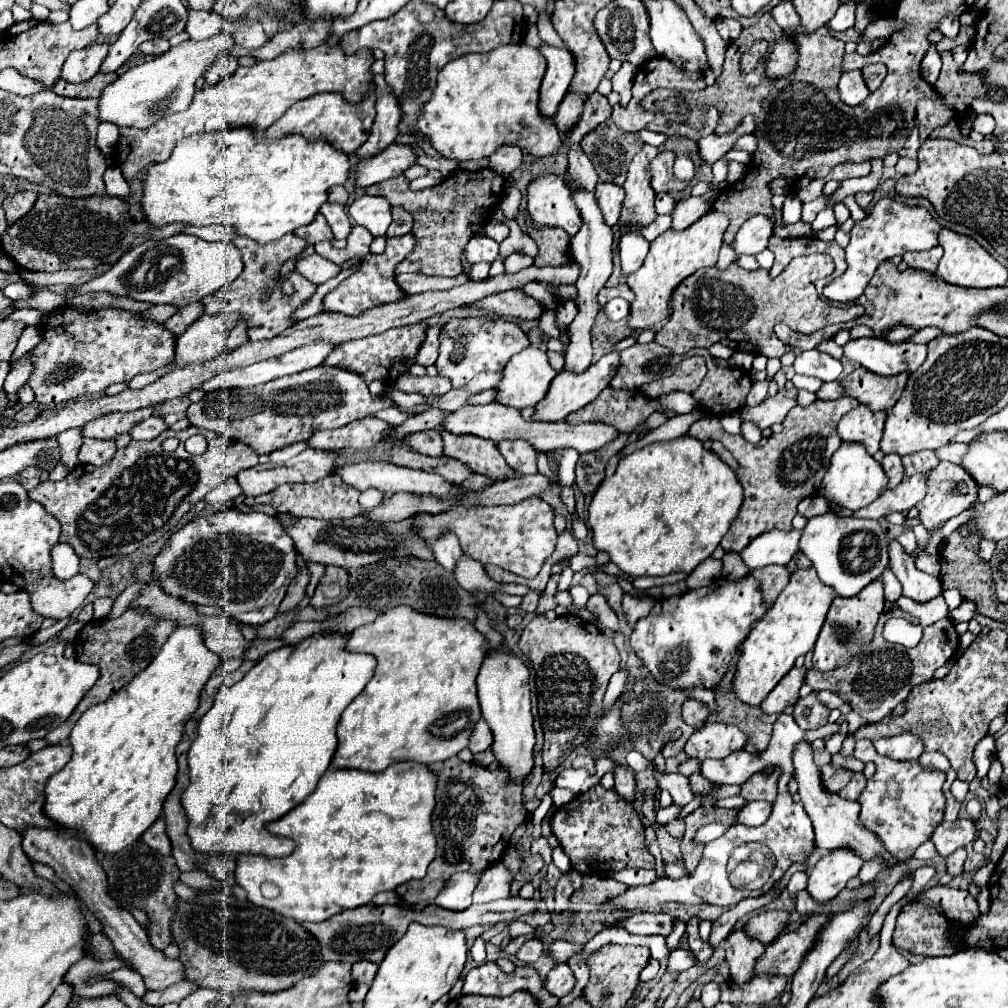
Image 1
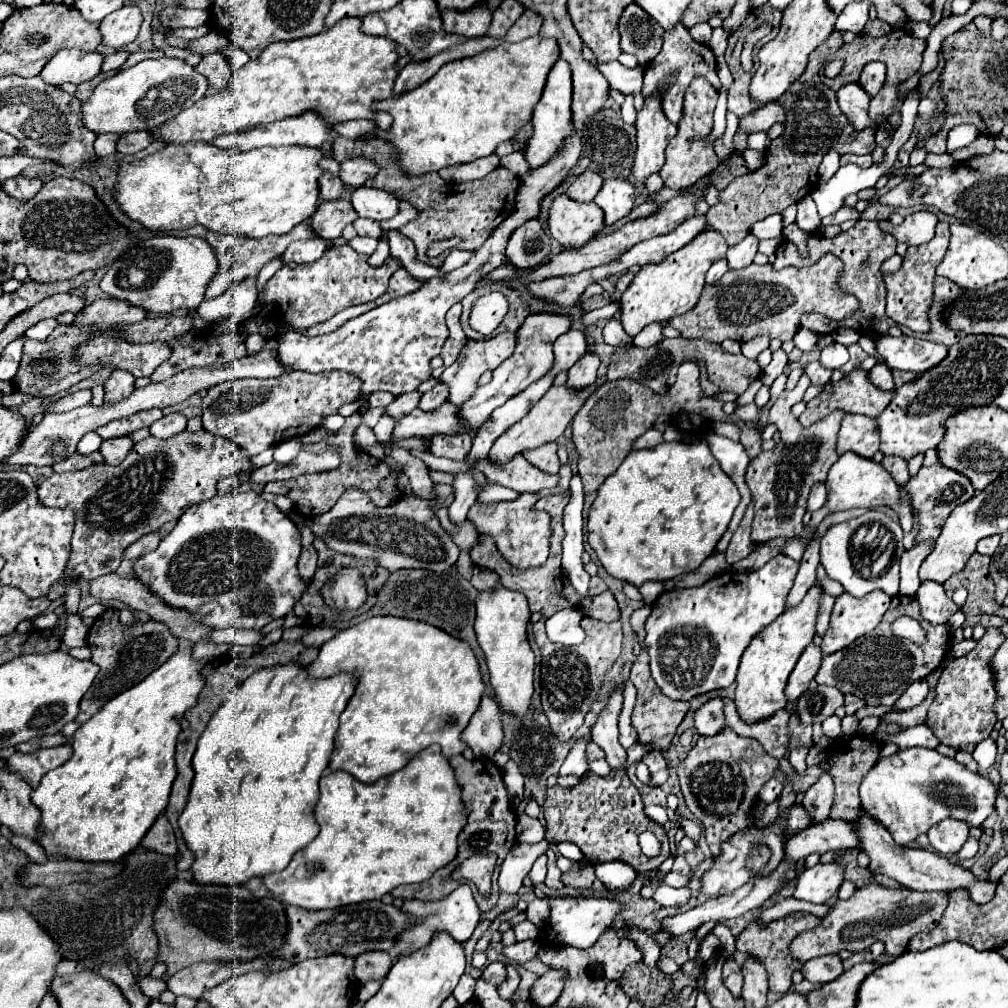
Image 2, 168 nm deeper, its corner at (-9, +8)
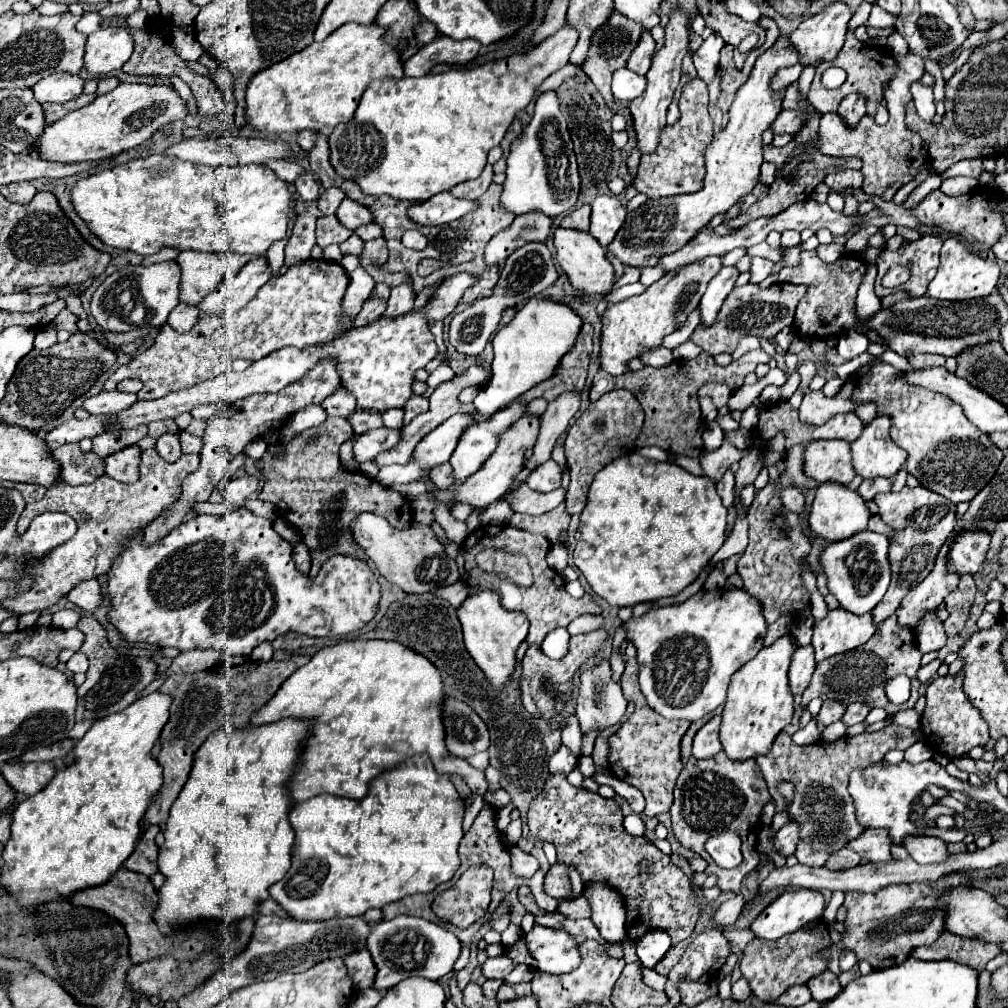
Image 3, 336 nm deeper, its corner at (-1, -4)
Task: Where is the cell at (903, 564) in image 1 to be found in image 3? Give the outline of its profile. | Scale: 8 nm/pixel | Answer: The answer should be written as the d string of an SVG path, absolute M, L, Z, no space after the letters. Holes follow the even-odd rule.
M936 610L922 614L922 618L916 624L916 644L920 652L930 652L930 650L940 650L946 644L946 632L944 632L944 622L938 620Z

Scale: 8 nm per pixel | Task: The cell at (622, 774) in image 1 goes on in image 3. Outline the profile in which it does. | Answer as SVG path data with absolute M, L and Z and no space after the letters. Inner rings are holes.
M606 660L582 672L576 696L576 718L582 734L606 730L608 726L620 722L626 712L626 704L628 702L622 696L620 684L612 680L610 664Z

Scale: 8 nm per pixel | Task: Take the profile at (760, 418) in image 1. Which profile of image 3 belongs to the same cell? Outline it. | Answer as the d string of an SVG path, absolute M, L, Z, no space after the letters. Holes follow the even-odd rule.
M872 362L856 370L834 398L826 398L822 392L806 392L798 414L802 422L820 426L832 416L852 412L856 404L870 400L878 404L878 414L892 418L890 436L908 452L906 470L916 476L922 486L958 504L970 502L996 474L1004 452L992 444L990 436L978 430L954 400L944 394L906 384L900 378L900 372L884 362Z

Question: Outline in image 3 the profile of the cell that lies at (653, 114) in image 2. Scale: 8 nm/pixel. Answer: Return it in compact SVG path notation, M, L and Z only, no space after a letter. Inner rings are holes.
M670 12L670 24L666 28L666 44L664 48L656 54L652 68L646 74L648 86L644 90L642 96L634 98L630 102L630 112L632 112L632 122L634 122L634 132L636 132L636 148L640 150L640 154L652 154L658 144L660 144L660 134L666 128L666 110L672 102L674 90L680 84L680 64L684 54L688 52L688 30L686 30L686 22L688 16L684 12Z

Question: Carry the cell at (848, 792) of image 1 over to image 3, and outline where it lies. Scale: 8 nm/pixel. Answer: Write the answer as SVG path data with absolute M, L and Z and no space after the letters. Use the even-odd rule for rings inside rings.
M886 726L878 732L864 732L860 736L844 736L836 742L820 740L808 746L796 746L790 734L780 732L772 742L770 752L756 756L756 762L776 802L776 810L784 810L786 806L776 790L778 782L788 780L796 784L796 798L788 806L788 814L790 818L796 818L796 822L800 822L800 846L796 848L796 858L800 860L800 864L822 866L828 860L830 850L840 850L844 842L860 836L860 832L864 830L854 818L854 804L852 796L848 794L850 772L878 764L888 750L906 750L908 746L912 746L912 742L916 742L912 730L900 726Z

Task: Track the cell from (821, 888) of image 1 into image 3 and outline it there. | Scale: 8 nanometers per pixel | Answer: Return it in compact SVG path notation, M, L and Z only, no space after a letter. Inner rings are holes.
M790 890L778 896L750 926L756 938L776 940L822 918L824 896L818 890Z

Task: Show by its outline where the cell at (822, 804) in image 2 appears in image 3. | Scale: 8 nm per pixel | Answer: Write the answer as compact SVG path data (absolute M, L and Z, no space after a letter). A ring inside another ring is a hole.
M788 820L788 824L782 826L782 830L778 830L774 846L776 846L776 850L780 854L792 856L796 846L798 846L798 842L800 842L800 826L798 826L796 820Z

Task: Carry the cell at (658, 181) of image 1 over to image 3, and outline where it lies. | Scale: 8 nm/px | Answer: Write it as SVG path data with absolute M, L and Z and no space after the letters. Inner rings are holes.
M698 78L682 88L680 96L680 120L674 126L664 128L660 146L654 154L642 156L634 186L648 198L664 198L676 194L698 192L704 180L704 152L712 142L712 118L708 114L708 88Z

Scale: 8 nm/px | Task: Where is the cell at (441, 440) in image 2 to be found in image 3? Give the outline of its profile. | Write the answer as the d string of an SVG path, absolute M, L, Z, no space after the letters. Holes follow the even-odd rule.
M444 462L442 466L434 466L430 470L430 478L432 478L432 482L438 490L446 490L452 484L452 466L450 466L450 462Z

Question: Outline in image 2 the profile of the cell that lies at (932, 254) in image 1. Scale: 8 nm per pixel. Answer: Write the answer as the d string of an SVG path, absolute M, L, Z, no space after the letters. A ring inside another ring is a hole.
M938 222L936 224L936 236L920 246L910 246L906 250L906 256L902 258L902 268L894 274L886 274L884 282L888 288L888 306L886 314L898 322L900 326L906 326L914 332L926 332L930 328L928 322L928 308L932 304L932 282L934 282L934 270L942 262L946 248L950 240L950 230L948 222Z

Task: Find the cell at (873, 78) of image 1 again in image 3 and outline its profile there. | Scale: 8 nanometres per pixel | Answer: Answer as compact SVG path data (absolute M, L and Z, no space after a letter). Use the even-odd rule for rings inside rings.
M848 94L840 106L838 106L838 112L840 116L850 124L850 126L856 126L856 122L860 122L860 118L866 114L866 96L862 94Z

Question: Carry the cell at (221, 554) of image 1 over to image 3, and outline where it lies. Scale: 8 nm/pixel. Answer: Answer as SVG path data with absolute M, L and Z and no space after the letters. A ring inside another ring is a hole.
M240 506L234 512L228 512L224 516L208 516L208 514L196 514L192 518L188 518L186 522L182 522L180 526L176 526L162 542L146 548L142 544L142 538L134 538L128 546L128 550L124 550L124 554L120 558L116 558L112 570L108 572L108 596L112 602L112 610L110 610L110 622L124 634L124 638L128 642L148 642L148 644L158 644L158 646L172 646L178 650L194 650L194 648L216 648L222 650L228 656L248 656L260 642L264 640L274 640L276 636L292 630L292 632L300 632L306 636L344 636L352 630L360 630L364 628L376 614L378 608L378 600L380 600L380 586L374 578L374 574L370 572L368 564L364 560L356 560L350 556L334 556L330 560L326 560L320 569L318 576L314 580L310 580L306 574L300 574L292 562L292 544L286 542L280 534L274 532L272 522L266 518L256 516L254 512L250 512L248 508ZM258 570L262 570L262 582L258 582Z

